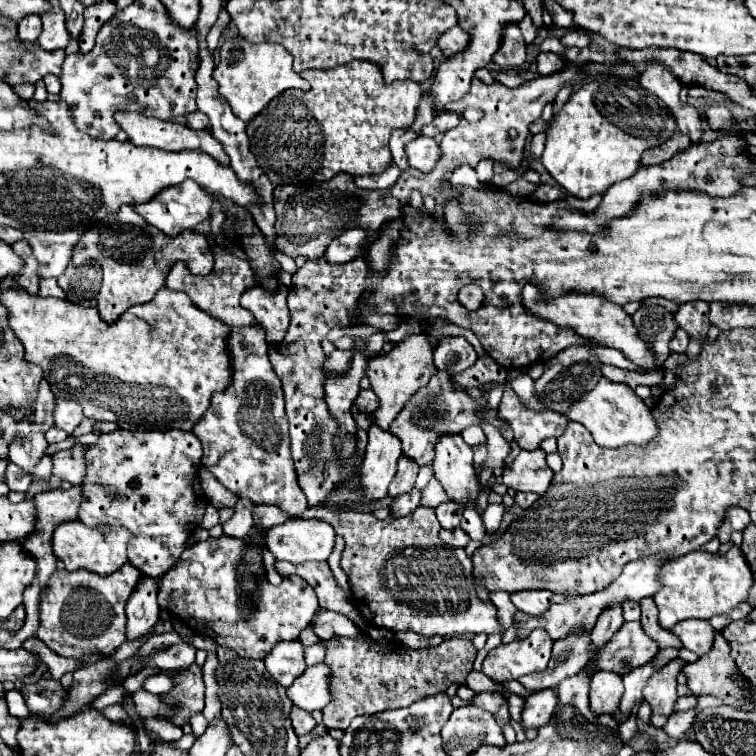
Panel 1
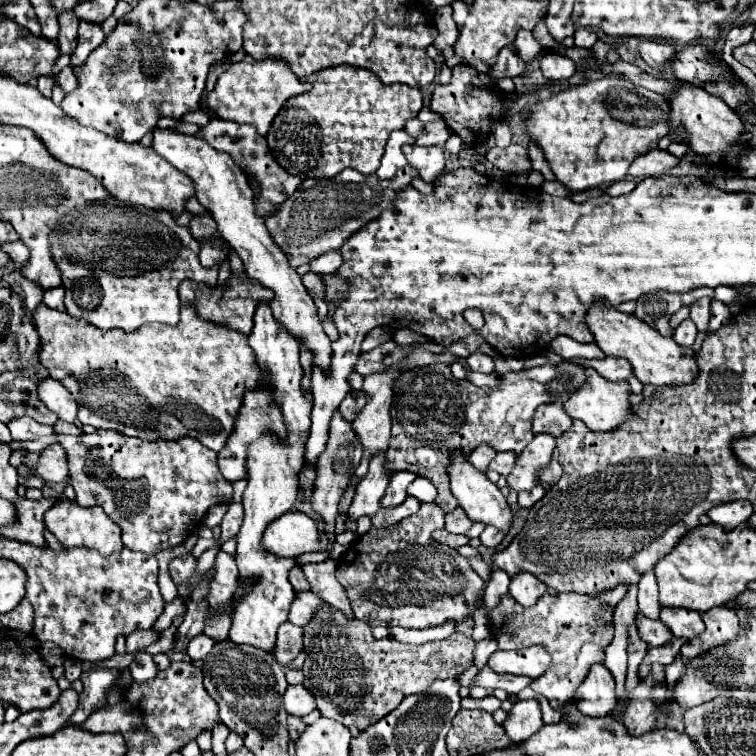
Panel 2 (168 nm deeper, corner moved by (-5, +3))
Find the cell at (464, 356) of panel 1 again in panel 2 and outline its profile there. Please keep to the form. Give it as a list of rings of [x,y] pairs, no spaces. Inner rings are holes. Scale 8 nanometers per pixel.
[[[473,353],[469,359],[469,367],[473,369],[473,371],[479,371],[479,373],[487,373],[487,375],[491,375],[491,373],[495,373],[495,365],[493,365],[493,359],[491,357],[487,357],[487,355],[483,355],[483,353]]]

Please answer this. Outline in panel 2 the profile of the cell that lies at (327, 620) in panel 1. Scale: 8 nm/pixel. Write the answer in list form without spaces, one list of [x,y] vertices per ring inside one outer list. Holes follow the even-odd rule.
[[[311,591],[297,593],[289,607],[289,621],[303,627],[303,623],[307,623],[307,619],[311,619],[311,615],[315,615],[319,605],[325,605],[325,603],[315,593],[311,593]]]

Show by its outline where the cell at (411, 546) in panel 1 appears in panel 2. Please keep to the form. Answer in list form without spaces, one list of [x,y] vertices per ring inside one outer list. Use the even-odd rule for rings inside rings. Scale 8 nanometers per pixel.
[[[423,503],[415,515],[409,515],[401,523],[391,525],[387,529],[371,527],[369,533],[357,537],[349,545],[347,557],[343,555],[339,559],[335,575],[339,583],[343,583],[353,615],[357,619],[363,619],[371,627],[399,625],[405,629],[427,629],[443,625],[447,619],[461,621],[471,613],[473,607],[477,607],[479,595],[485,589],[485,581],[471,569],[467,559],[461,557],[455,549],[443,547],[441,543],[435,543],[431,539],[431,531],[437,529],[437,521],[443,521],[443,511],[439,511],[439,505]]]

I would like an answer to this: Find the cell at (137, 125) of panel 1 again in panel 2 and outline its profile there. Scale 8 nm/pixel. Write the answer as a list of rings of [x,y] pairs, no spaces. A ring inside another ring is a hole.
[[[153,129],[153,149],[157,155],[167,159],[173,167],[183,171],[195,185],[195,195],[199,203],[211,213],[211,217],[217,223],[217,229],[221,237],[237,251],[237,255],[243,259],[245,271],[251,279],[259,281],[263,287],[269,287],[275,293],[275,299],[269,303],[275,321],[285,327],[287,333],[291,333],[299,343],[303,343],[313,353],[313,365],[329,371],[331,367],[331,341],[325,335],[321,321],[317,317],[317,307],[309,293],[305,291],[301,277],[295,269],[289,267],[287,255],[271,243],[271,237],[267,235],[265,221],[255,215],[253,205],[253,189],[247,183],[247,177],[239,173],[239,167],[235,167],[233,159],[229,159],[227,153],[215,151],[209,143],[203,143],[203,139],[195,135],[181,135],[173,133],[171,129]]]

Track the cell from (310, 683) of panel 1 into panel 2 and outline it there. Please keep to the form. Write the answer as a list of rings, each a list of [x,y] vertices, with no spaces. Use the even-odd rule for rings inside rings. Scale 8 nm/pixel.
[[[295,685],[295,687],[287,687],[287,691],[283,693],[283,705],[289,715],[305,717],[315,709],[315,699],[311,691],[307,691],[303,685]]]

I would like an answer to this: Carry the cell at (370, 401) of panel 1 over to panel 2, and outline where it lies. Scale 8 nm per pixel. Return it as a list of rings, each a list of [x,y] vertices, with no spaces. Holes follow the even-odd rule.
[[[351,391],[351,393],[347,393],[347,397],[343,399],[343,403],[339,405],[339,413],[343,415],[345,421],[353,421],[355,415],[363,409],[363,403],[365,403],[363,391]]]

